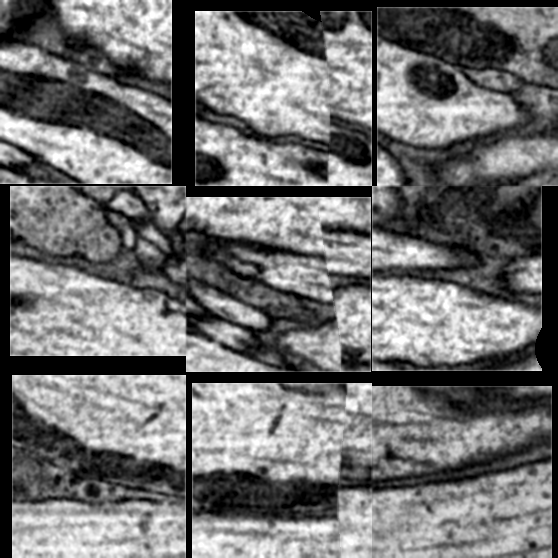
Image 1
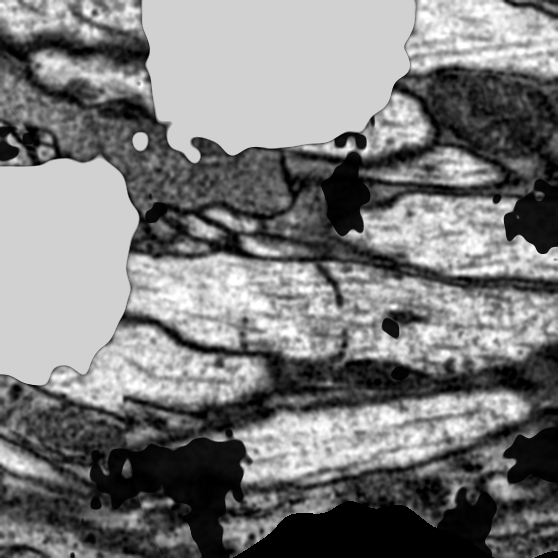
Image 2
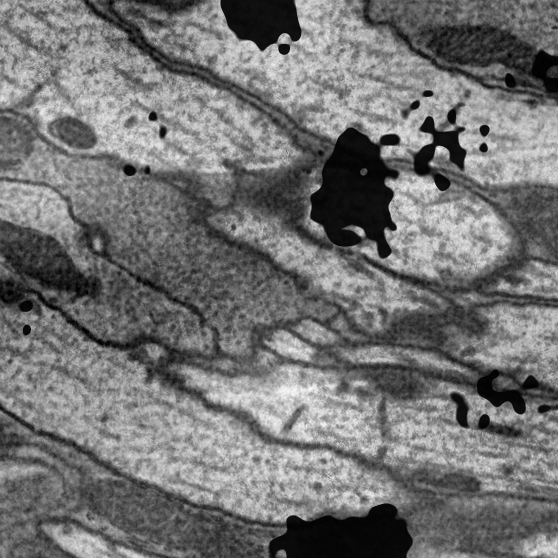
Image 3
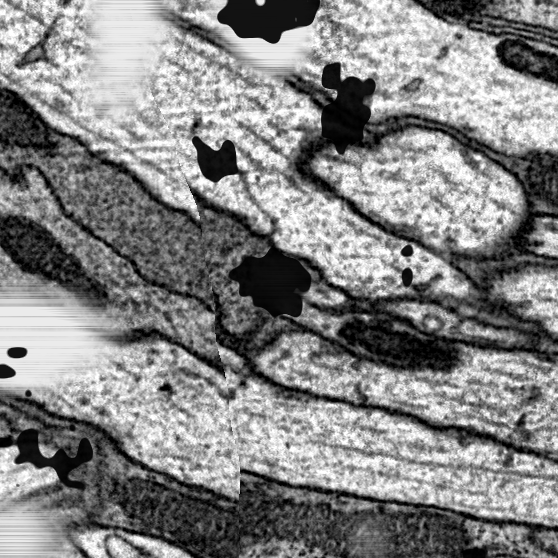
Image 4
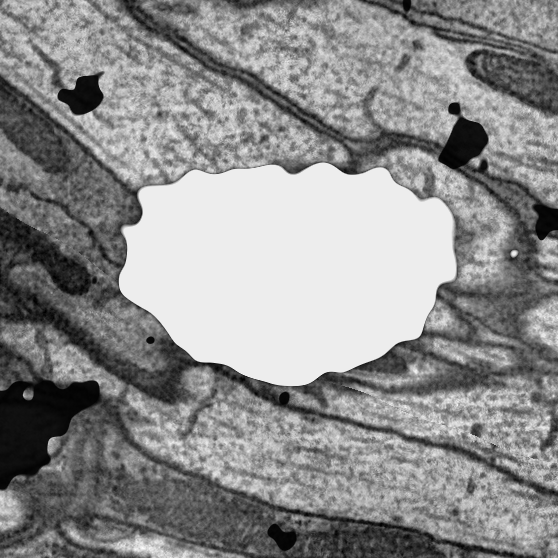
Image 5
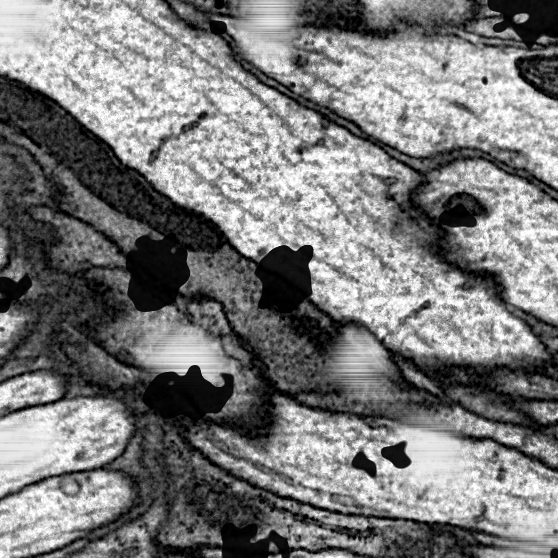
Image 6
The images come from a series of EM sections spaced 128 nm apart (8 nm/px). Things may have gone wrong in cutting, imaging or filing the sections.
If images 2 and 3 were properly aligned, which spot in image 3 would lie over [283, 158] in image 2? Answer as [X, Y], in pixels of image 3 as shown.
[338, 259]

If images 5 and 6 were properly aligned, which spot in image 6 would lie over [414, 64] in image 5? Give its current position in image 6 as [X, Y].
[452, 69]

